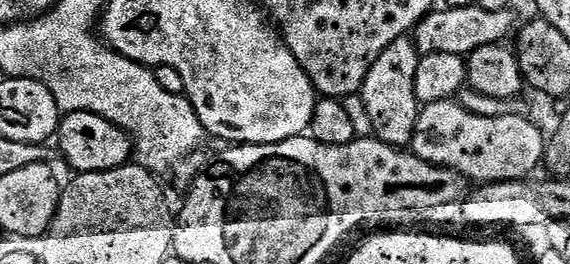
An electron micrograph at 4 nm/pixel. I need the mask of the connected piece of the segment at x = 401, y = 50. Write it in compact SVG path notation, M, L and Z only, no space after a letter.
M402 36L385 49L373 64L361 89L374 139L393 148L406 149L414 141L421 105L417 98L415 79L420 54L414 39Z

